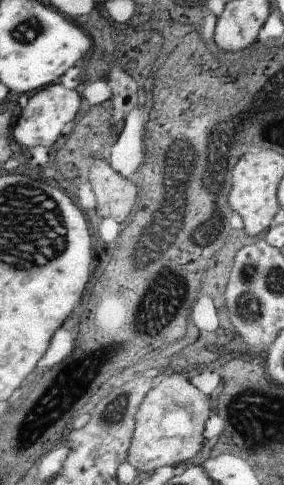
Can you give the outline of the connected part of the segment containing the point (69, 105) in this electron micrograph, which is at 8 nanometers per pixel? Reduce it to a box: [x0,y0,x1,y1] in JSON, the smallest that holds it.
[16,84,82,153]

